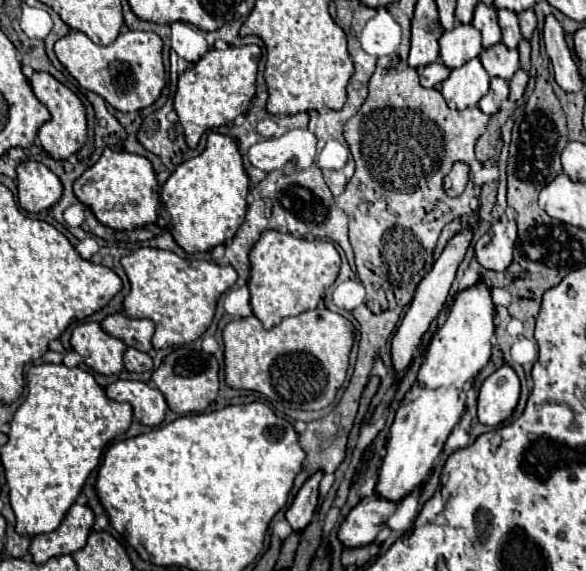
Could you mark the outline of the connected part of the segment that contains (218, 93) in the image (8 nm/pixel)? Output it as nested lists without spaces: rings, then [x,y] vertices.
[[[258,45],[210,49],[198,63],[180,75],[178,91],[174,95],[174,111],[178,113],[178,121],[184,129],[184,137],[190,149],[196,149],[200,137],[206,131],[218,129],[248,111],[248,103],[256,91],[254,85],[260,55],[262,51]]]

